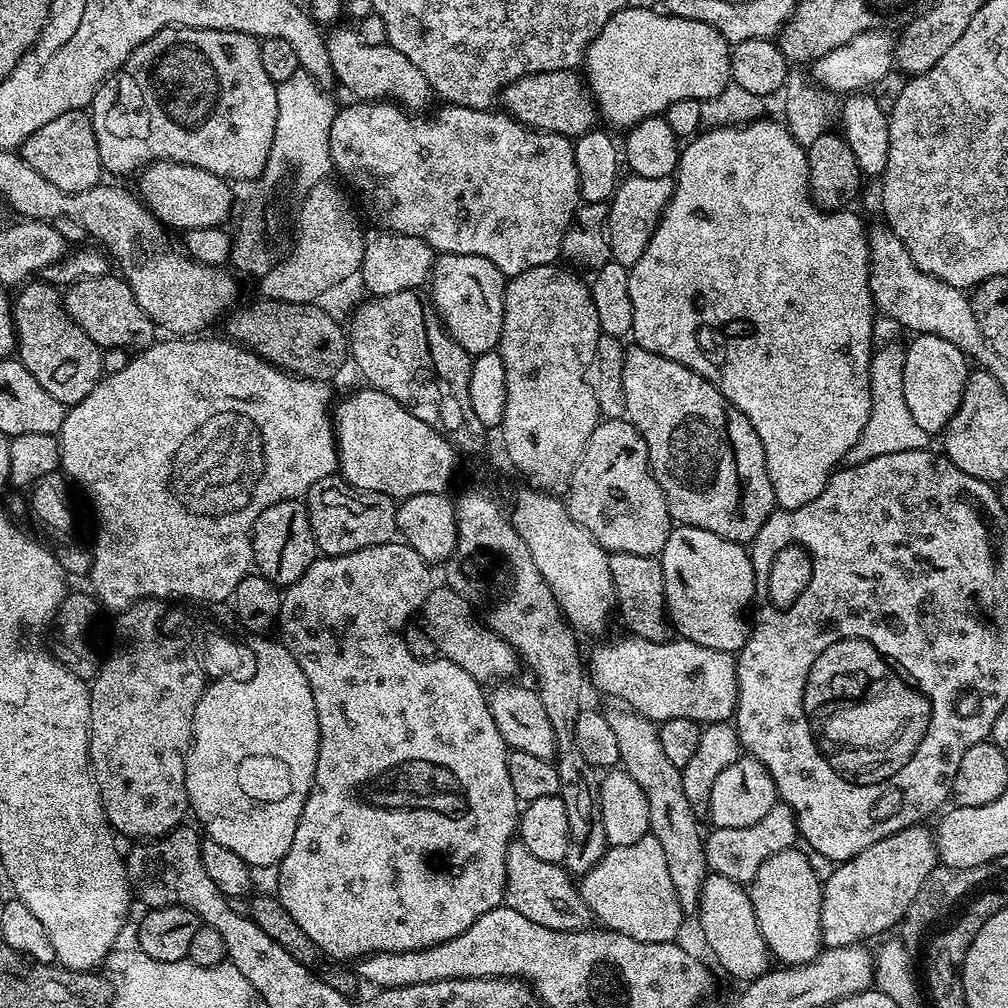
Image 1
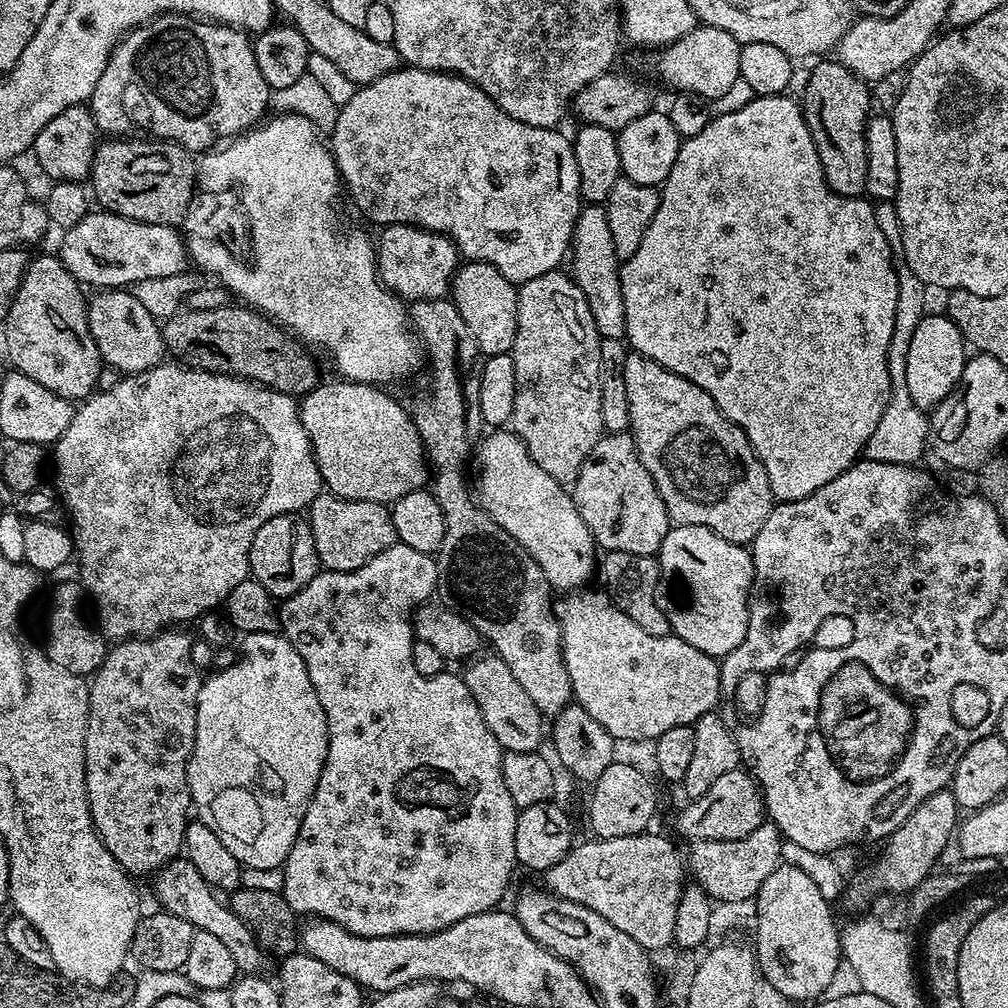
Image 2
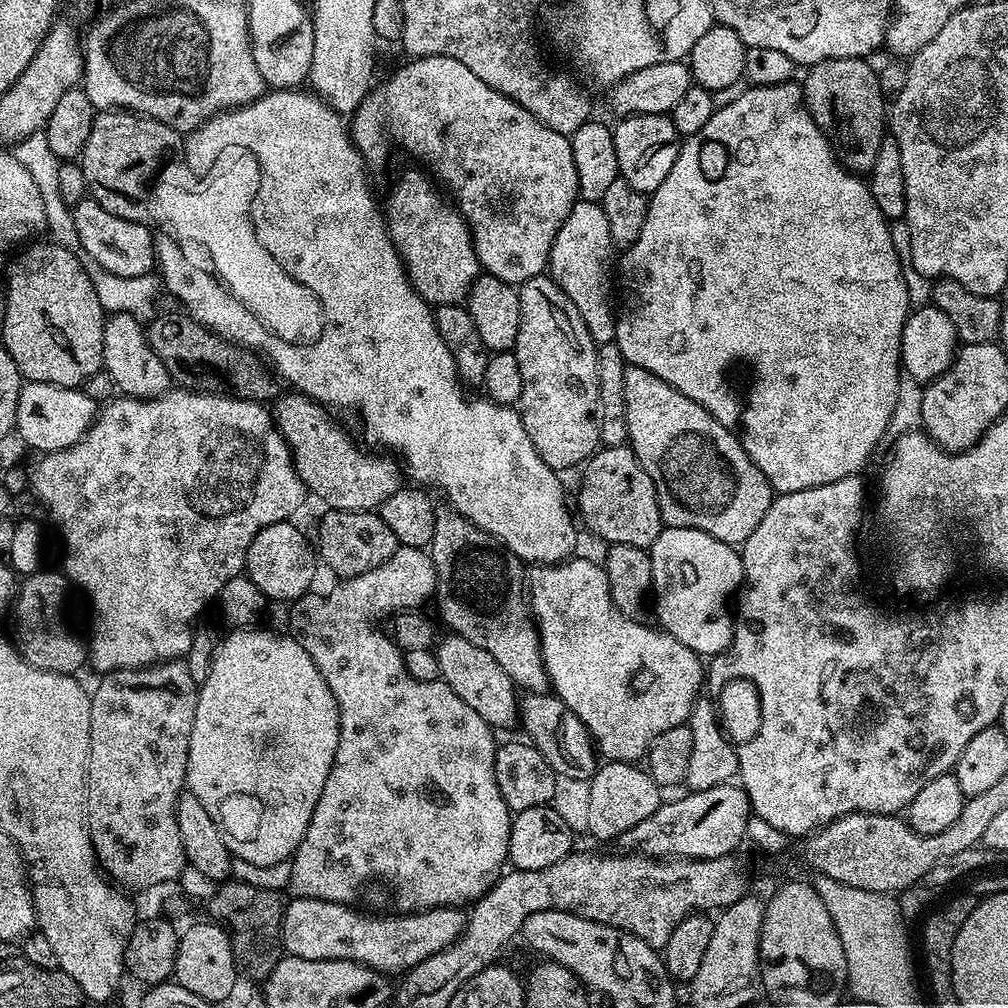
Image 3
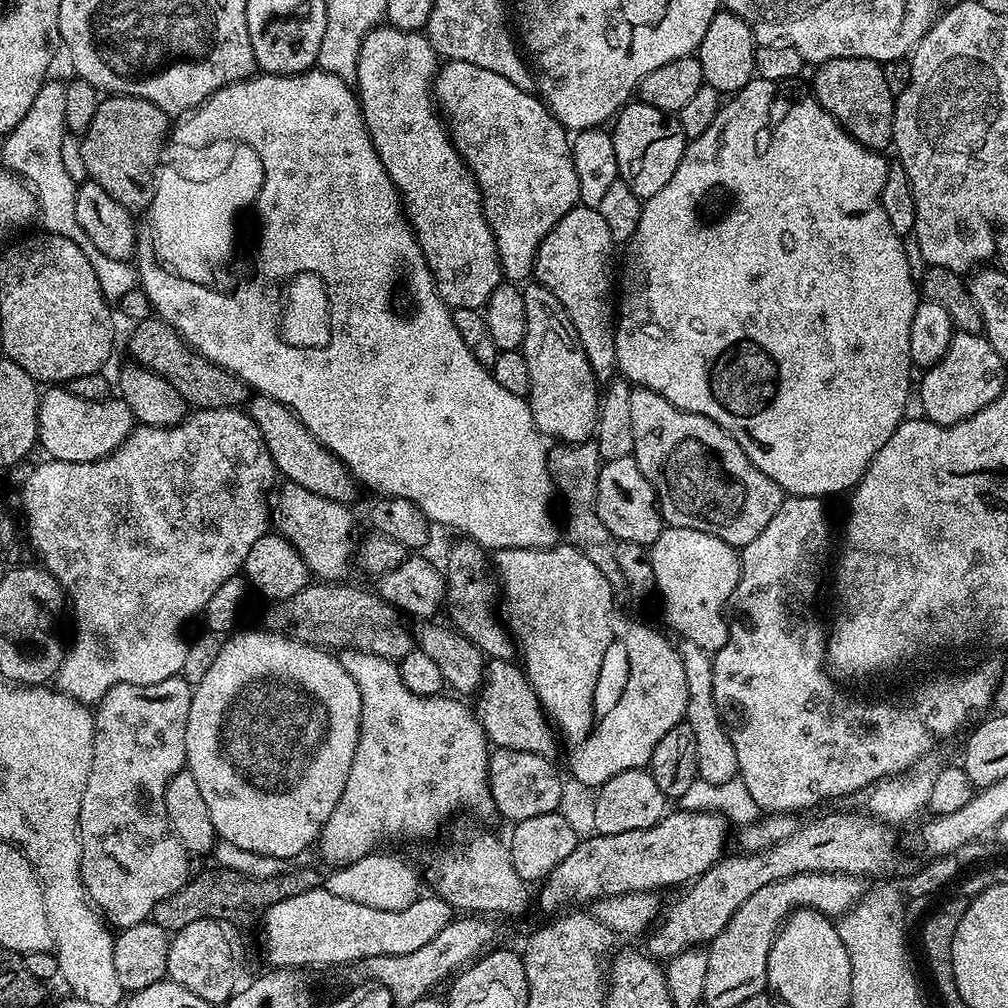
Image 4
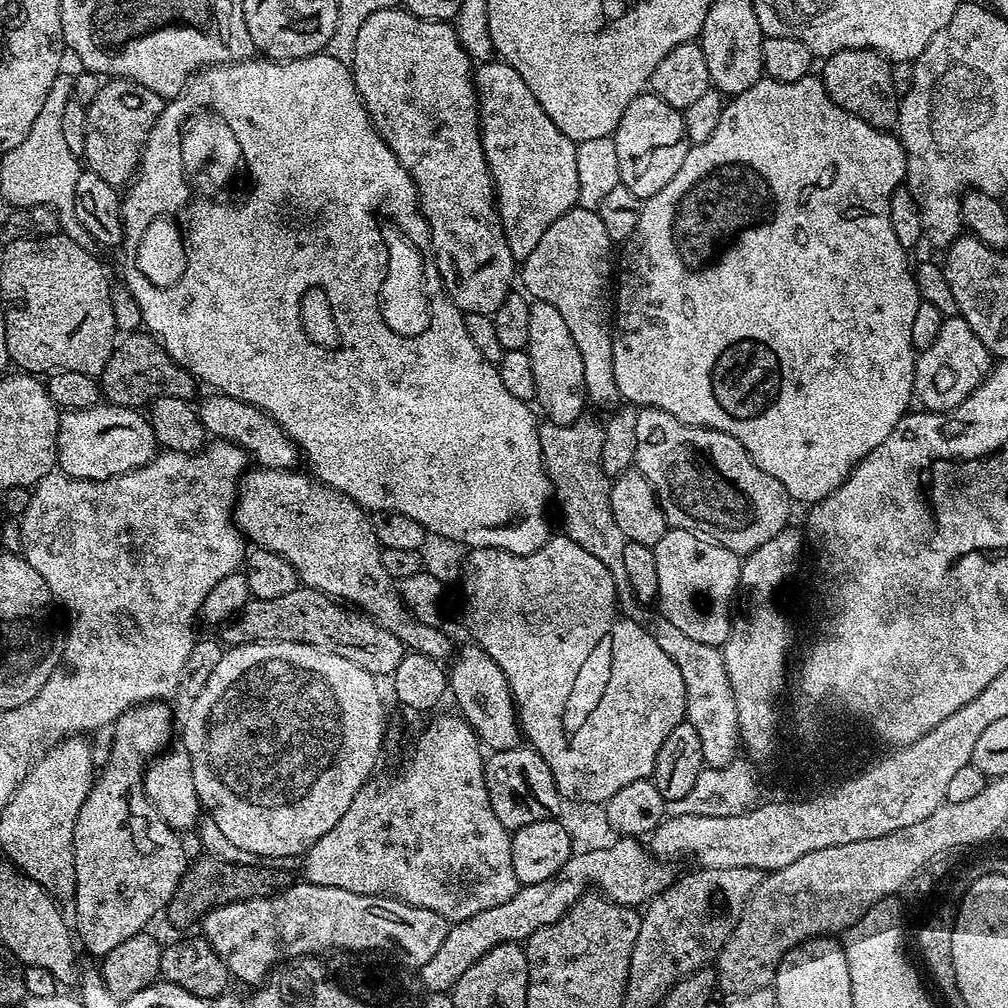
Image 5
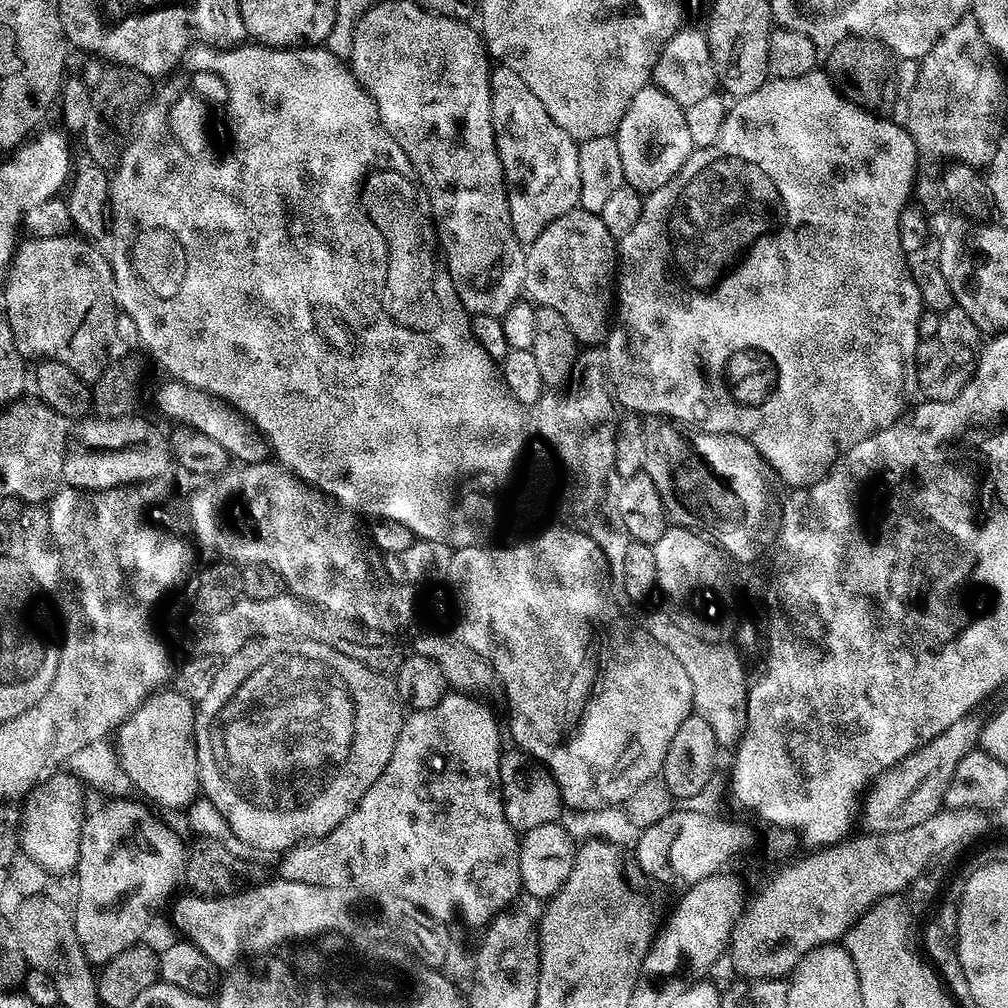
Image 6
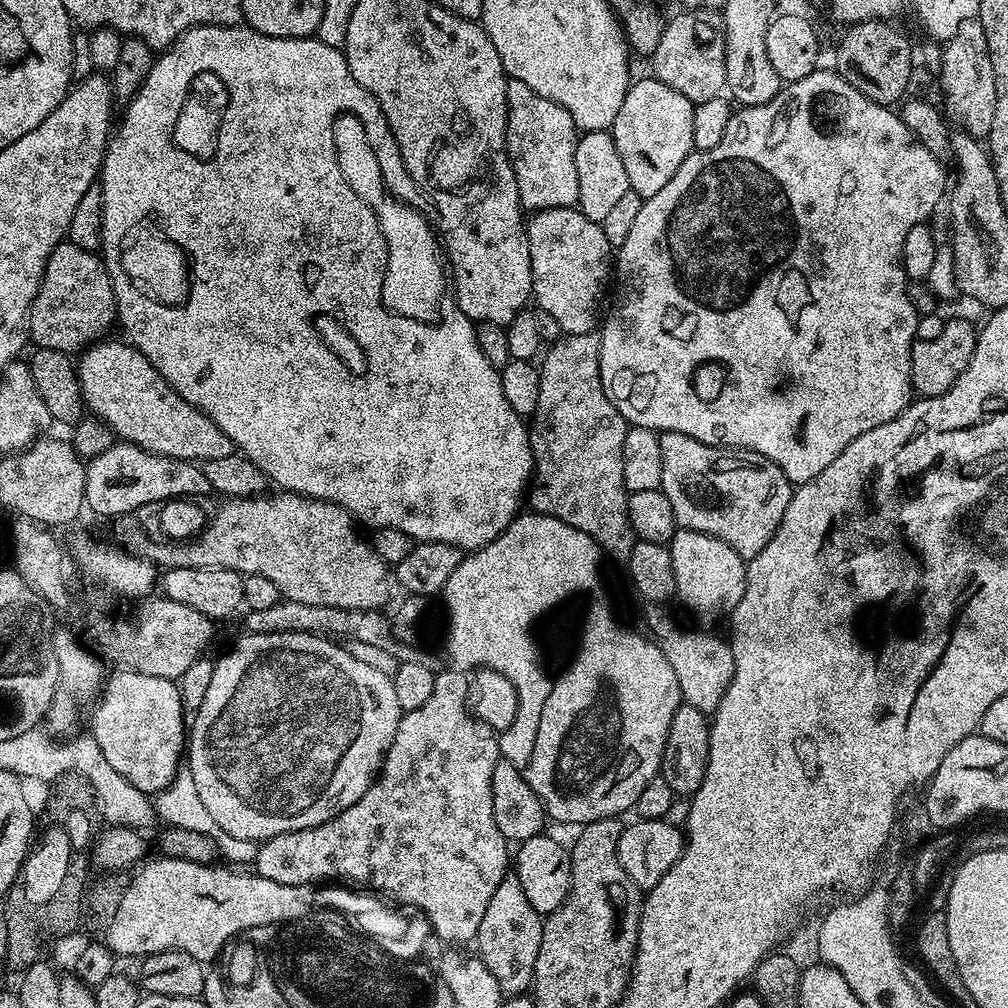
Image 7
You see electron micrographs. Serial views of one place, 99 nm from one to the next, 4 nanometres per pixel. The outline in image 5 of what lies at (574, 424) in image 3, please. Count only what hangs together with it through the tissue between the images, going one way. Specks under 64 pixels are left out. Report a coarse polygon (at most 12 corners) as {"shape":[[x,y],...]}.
{"shape":[[550,302],[530,303],[527,354],[553,424],[585,415],[582,354]]}

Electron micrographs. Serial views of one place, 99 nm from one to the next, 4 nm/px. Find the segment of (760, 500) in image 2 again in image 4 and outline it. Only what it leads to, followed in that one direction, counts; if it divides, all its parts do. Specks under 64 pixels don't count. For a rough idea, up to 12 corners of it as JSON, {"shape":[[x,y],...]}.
{"shape":[[630,394],[665,525],[739,550],[786,494],[710,418]]}

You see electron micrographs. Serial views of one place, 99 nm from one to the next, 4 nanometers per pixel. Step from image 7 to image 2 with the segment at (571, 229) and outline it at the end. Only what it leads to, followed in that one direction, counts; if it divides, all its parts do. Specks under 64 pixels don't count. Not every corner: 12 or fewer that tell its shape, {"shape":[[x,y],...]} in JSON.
{"shape":[[581,207],[570,275],[605,340],[624,340],[621,261],[608,213]]}

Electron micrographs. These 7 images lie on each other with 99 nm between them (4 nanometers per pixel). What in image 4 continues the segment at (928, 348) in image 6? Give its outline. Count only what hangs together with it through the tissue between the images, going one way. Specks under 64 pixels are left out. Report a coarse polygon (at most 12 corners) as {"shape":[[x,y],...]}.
{"shape":[[956,332],[918,380],[927,419],[969,420],[1002,394],[1006,366]]}

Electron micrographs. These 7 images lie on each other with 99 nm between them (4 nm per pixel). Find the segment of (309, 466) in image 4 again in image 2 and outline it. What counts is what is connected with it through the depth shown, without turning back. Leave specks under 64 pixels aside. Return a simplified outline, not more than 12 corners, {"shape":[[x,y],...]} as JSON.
{"shape":[[375,384],[299,401],[323,487],[385,506],[430,480],[415,419]]}

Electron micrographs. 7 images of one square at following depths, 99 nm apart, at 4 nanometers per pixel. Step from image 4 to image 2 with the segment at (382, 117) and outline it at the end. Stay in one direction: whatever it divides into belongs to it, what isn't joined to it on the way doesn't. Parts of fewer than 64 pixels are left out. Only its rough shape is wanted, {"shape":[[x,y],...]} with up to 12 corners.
{"shape":[[390,224],[376,273],[405,302],[443,300],[462,257],[440,232]]}

